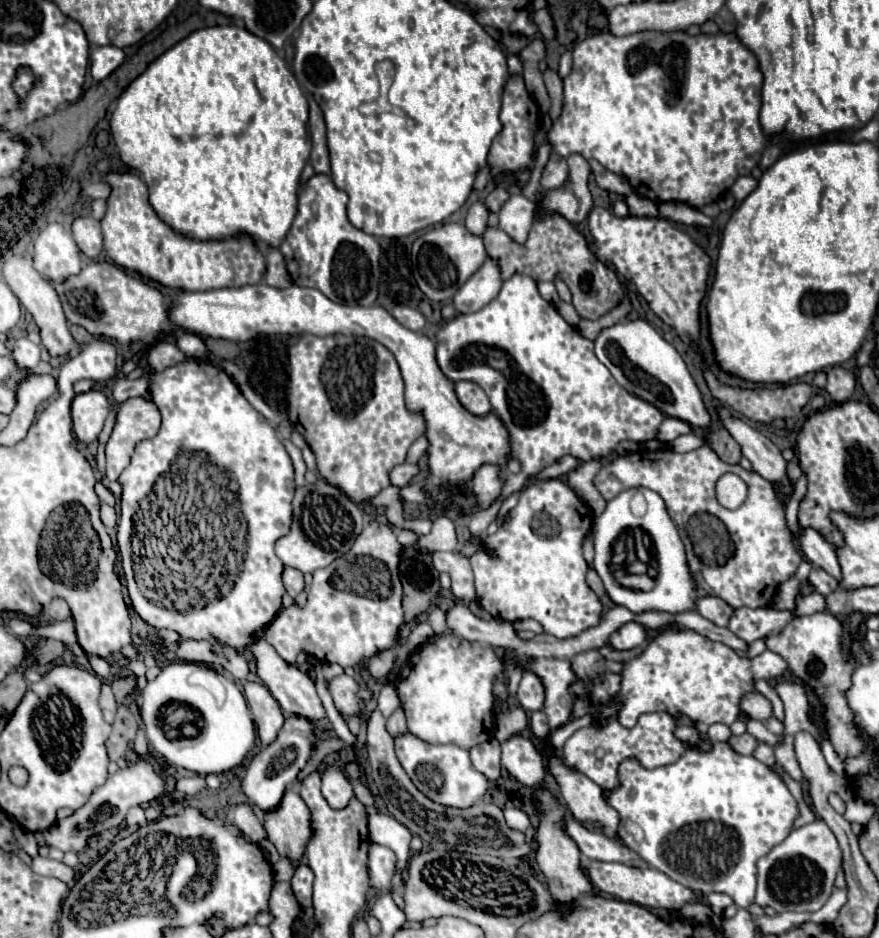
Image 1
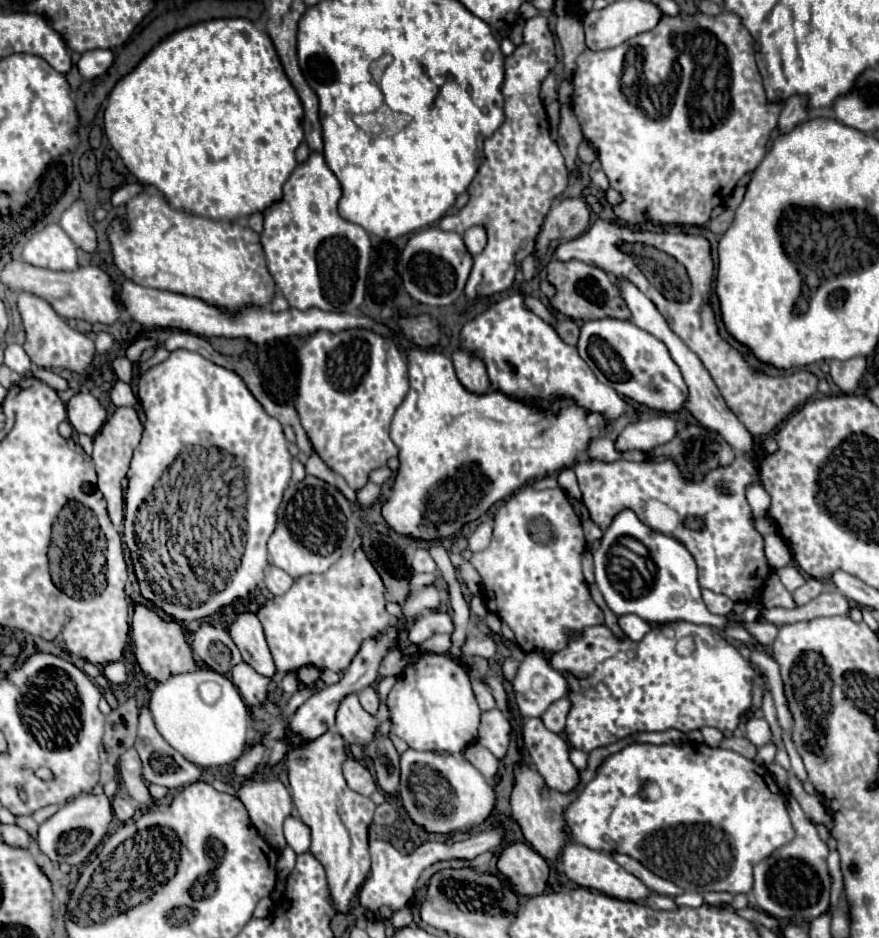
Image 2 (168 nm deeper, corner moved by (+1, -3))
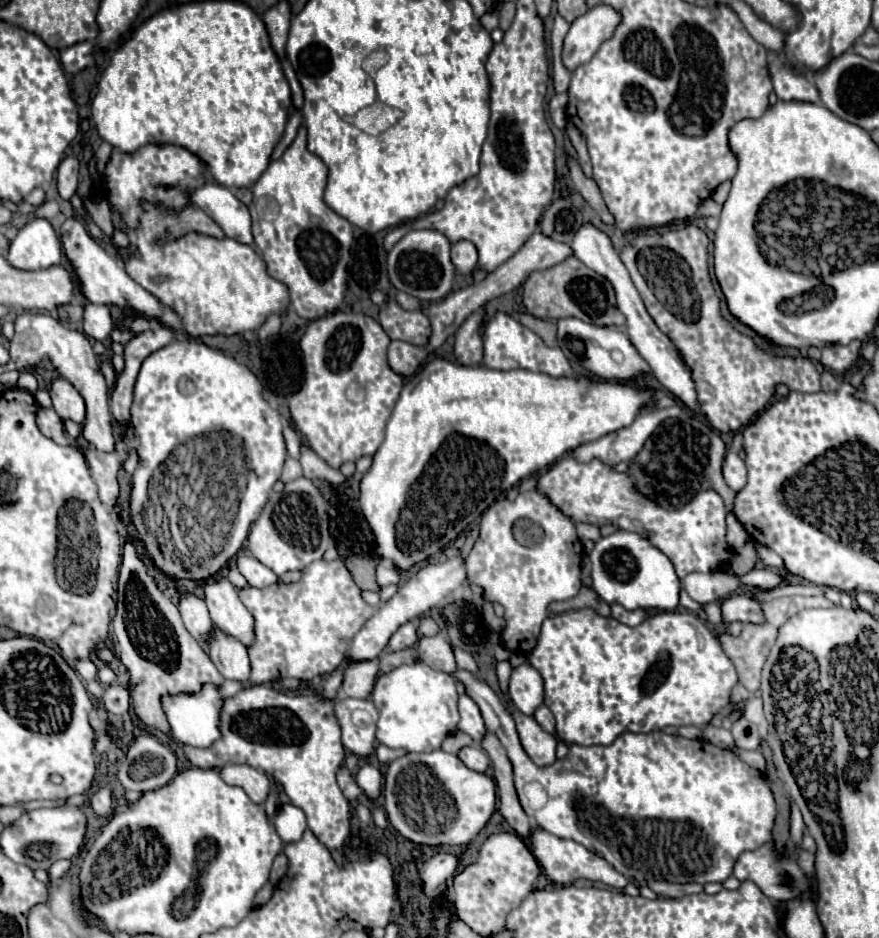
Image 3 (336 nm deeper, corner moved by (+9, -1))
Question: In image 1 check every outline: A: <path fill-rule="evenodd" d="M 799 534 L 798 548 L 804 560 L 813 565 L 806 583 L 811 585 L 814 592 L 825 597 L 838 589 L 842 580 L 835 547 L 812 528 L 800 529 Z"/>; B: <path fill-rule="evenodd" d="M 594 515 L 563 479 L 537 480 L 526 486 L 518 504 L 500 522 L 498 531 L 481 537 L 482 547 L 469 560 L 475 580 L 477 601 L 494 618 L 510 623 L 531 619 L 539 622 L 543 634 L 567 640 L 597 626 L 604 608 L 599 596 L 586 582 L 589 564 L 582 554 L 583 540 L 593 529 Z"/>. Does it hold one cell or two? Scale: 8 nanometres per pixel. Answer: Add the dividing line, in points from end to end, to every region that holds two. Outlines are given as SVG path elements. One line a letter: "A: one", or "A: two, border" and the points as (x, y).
A: two, border (813, 567), (817, 566), (827, 571), (839, 583)
B: one

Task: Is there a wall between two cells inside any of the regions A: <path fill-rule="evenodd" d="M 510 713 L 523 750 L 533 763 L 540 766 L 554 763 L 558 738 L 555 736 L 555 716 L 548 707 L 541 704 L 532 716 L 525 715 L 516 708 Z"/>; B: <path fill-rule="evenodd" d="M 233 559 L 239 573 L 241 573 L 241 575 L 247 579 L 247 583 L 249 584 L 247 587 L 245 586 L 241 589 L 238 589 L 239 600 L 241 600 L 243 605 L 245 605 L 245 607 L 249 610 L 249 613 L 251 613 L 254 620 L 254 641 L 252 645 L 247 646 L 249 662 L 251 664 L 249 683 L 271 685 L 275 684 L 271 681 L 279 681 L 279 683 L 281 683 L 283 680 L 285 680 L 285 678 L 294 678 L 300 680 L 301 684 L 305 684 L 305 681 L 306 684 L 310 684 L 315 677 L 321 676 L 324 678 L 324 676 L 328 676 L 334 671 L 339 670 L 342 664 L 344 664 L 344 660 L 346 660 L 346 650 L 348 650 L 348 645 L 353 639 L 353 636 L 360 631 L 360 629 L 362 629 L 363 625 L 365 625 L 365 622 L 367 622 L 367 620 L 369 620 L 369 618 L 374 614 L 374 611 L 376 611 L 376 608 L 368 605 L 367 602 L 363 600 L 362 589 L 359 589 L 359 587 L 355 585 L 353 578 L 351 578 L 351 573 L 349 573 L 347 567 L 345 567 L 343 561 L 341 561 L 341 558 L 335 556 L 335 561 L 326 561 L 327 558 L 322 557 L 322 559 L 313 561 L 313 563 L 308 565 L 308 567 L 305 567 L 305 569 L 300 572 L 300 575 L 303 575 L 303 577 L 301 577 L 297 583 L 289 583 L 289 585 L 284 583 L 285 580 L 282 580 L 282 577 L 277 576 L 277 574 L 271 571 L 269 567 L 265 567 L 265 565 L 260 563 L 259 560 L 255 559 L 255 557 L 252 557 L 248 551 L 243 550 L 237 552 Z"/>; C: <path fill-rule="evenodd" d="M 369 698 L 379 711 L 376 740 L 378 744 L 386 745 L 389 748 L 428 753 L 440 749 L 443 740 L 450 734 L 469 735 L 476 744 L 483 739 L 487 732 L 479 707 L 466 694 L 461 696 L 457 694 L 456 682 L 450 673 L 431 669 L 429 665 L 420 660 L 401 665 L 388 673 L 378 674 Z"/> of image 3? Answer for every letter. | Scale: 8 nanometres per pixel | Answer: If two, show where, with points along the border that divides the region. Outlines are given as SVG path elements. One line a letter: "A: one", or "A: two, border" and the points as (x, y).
A: two, border (532, 715), (540, 726), (554, 735)
B: two, border (281, 580), (264, 587), (249, 586)
C: two, border (459, 696), (457, 698), (459, 717), (456, 723), (457, 732)

